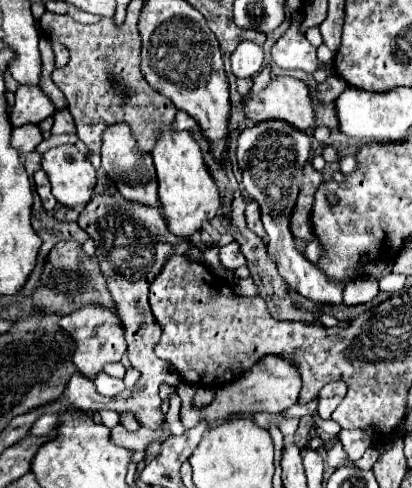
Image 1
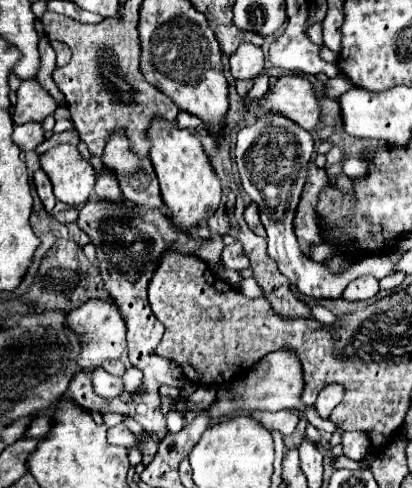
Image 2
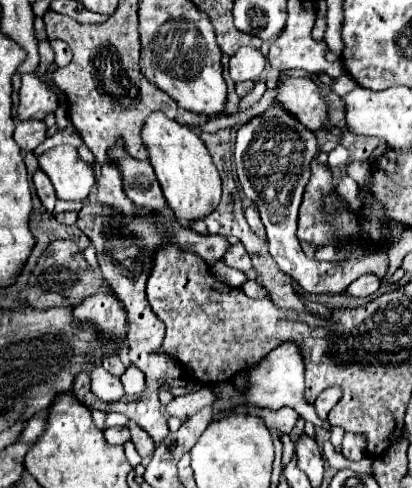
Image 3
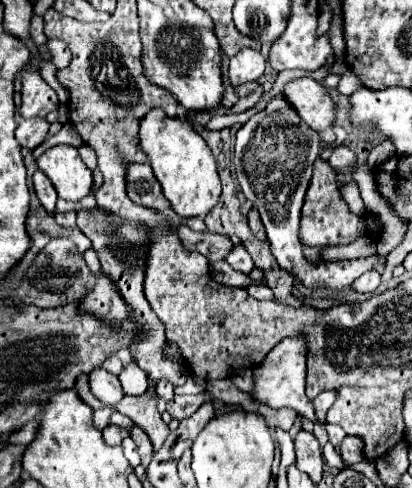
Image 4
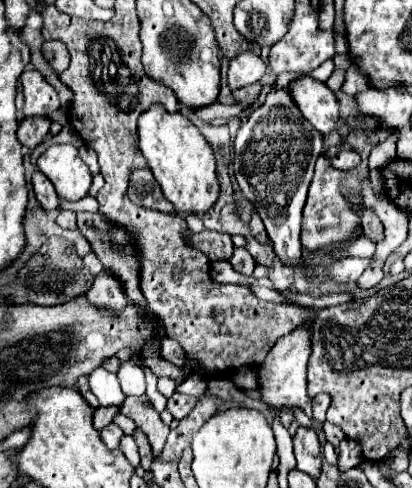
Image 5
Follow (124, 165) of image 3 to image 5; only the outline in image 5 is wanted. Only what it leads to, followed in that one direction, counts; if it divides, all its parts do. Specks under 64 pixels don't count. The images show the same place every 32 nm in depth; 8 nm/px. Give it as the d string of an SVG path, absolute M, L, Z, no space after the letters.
M148 168L132 172L130 182L132 184L128 188L128 198L136 206L152 208L152 210L166 212L166 214L176 214L172 204L168 204L168 200L164 200L164 194L160 192L160 186L156 184L156 180L152 180L152 172L148 172Z

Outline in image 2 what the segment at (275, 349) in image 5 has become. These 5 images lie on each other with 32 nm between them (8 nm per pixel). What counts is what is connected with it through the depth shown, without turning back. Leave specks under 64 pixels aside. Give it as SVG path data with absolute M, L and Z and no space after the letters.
M280 348L280 350L264 356L264 360L260 360L256 366L252 366L242 380L232 382L230 392L220 390L218 400L210 408L210 416L212 418L228 416L236 410L270 410L270 412L278 412L278 410L284 410L284 408L296 408L302 416L308 418L308 422L312 426L332 434L336 430L336 424L332 424L330 420L322 420L312 406L304 406L302 390L304 390L304 374L302 374L300 358L296 356L294 350Z

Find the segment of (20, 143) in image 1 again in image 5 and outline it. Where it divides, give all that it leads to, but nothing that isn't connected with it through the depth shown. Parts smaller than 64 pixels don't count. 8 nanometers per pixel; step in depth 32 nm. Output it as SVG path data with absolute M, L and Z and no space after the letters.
M48 116L24 118L18 128L18 140L28 148L36 148L40 142L46 140L50 124L52 124L52 120Z

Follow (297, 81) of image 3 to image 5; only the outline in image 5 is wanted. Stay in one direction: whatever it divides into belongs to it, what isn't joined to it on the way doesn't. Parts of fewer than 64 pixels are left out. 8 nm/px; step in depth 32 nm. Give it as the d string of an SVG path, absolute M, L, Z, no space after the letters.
M304 76L290 84L292 96L302 116L322 134L336 130L340 120L340 104L336 94L320 80Z

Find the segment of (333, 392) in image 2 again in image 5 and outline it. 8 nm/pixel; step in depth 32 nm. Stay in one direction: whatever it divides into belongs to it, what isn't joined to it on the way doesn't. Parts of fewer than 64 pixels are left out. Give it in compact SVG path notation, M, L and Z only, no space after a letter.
M318 394L312 398L312 416L318 422L324 422L326 418L326 410L330 406L330 396L328 394Z

